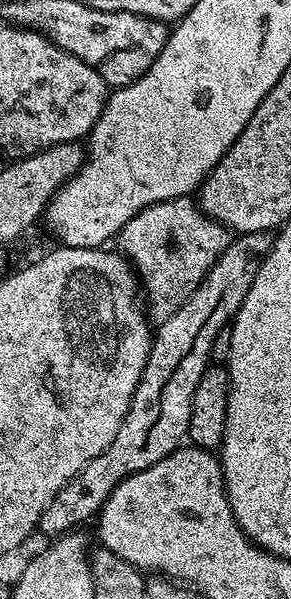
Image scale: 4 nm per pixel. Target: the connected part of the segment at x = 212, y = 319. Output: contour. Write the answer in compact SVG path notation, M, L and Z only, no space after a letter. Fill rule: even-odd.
M242 232L236 238L230 239L227 250L219 254L215 266L207 270L203 282L193 291L191 298L187 298L187 302L183 302L183 306L179 306L179 310L175 310L175 314L171 314L171 318L167 318L156 329L153 349L149 351L147 366L131 398L131 406L119 426L119 434L115 434L111 446L107 446L103 454L91 458L91 462L87 462L87 466L79 470L77 477L67 482L67 486L63 486L63 490L59 490L55 498L51 498L51 506L47 506L47 510L43 510L41 515L39 528L42 533L45 531L49 538L57 538L64 533L74 531L84 520L89 520L92 516L94 519L118 482L139 470L147 470L155 466L155 462L167 458L182 447L189 431L191 398L195 394L195 386L199 386L199 378L211 364L209 358L211 342L215 342L215 334L219 334L219 326L230 323L237 315L243 298L247 298L247 290L251 290L251 282L255 282L255 274L259 274L259 266L265 261L265 255L273 248L273 238L273 232Z

